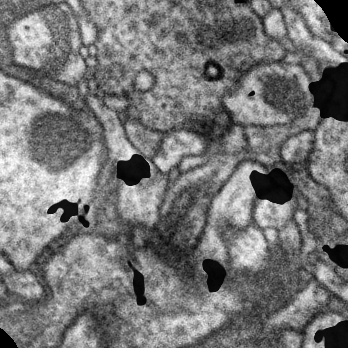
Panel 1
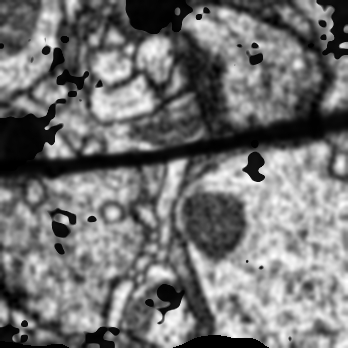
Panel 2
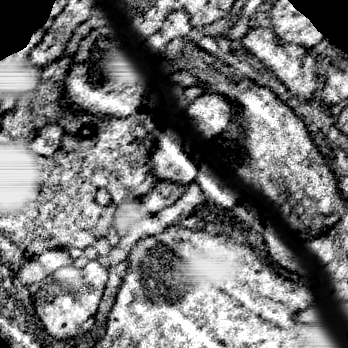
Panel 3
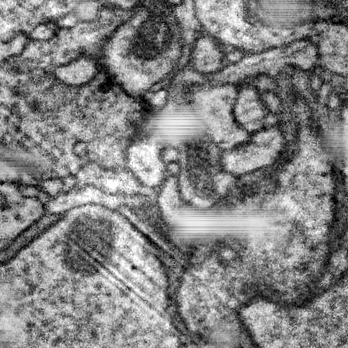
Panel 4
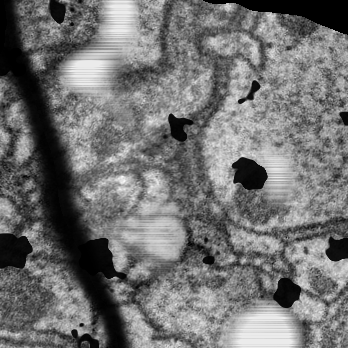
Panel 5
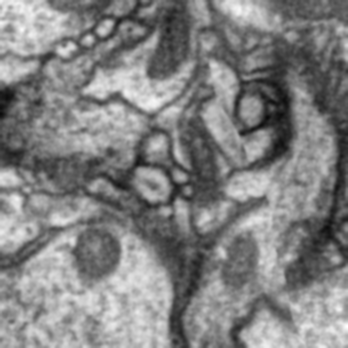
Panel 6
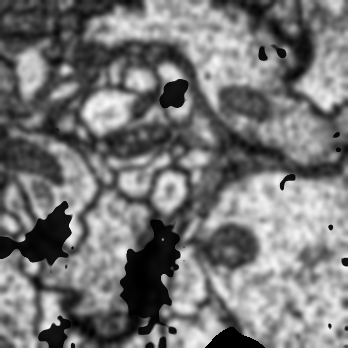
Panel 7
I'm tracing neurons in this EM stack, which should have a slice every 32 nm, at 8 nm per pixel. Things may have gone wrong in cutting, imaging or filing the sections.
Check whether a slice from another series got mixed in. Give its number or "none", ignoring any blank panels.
none

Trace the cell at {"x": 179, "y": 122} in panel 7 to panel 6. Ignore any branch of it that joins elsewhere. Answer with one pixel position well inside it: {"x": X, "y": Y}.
{"x": 244, "y": 186}

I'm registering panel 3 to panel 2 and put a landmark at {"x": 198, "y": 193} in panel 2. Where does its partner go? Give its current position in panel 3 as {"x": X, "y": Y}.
{"x": 175, "y": 247}

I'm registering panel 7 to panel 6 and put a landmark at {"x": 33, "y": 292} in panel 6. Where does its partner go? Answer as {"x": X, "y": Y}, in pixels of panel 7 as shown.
{"x": 270, "y": 313}

